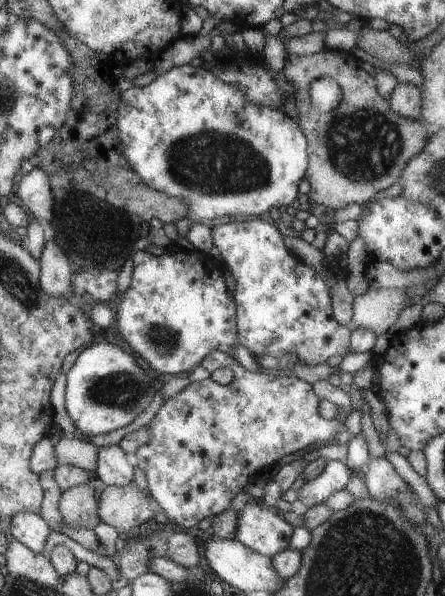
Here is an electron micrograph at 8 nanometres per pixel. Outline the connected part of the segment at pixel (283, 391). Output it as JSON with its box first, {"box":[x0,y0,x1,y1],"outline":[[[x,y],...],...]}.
{"box":[135,358,350,530],"outline":[[[225,358],[225,366],[233,373],[233,380],[227,384],[227,386],[221,386],[212,382],[210,379],[203,380],[201,382],[191,382],[188,386],[185,386],[183,390],[173,394],[171,398],[167,398],[157,412],[155,416],[151,418],[149,424],[146,425],[148,431],[148,438],[144,444],[141,444],[135,452],[137,457],[137,468],[145,475],[145,482],[147,482],[146,490],[151,499],[153,499],[160,507],[161,512],[165,515],[166,521],[169,525],[179,526],[183,530],[187,528],[197,527],[199,522],[204,518],[211,515],[219,515],[221,512],[230,508],[230,503],[233,498],[240,492],[244,486],[254,483],[256,475],[265,473],[270,465],[277,463],[283,456],[289,456],[293,452],[299,452],[303,448],[316,443],[327,442],[330,445],[341,445],[349,442],[350,434],[346,430],[344,424],[341,422],[332,420],[324,420],[317,412],[318,399],[313,393],[311,384],[303,382],[287,372],[271,373],[264,371],[248,372],[244,370],[234,358]]]}

